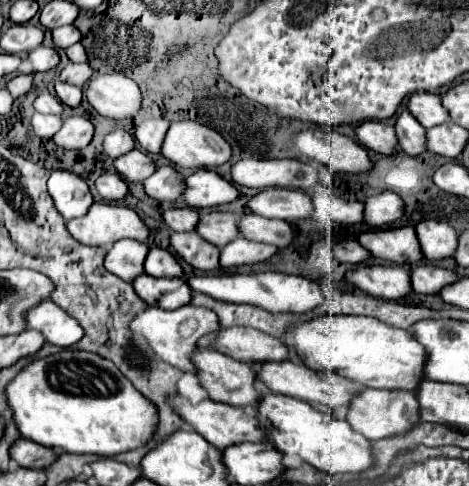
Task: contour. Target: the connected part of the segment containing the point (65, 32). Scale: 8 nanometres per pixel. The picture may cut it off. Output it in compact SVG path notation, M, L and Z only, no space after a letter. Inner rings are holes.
M72 24L70 26L60 26L60 28L54 28L52 30L52 38L54 38L54 44L58 48L68 48L76 42L80 42L80 30L76 30Z

